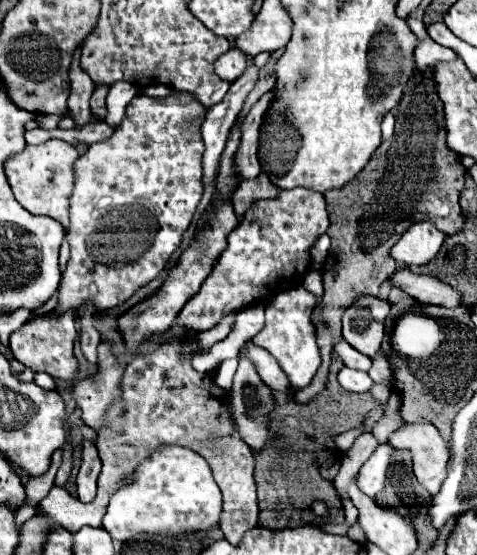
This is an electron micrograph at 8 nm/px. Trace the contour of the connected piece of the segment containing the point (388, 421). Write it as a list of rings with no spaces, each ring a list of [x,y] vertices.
[[[391,394],[389,408],[385,410],[383,420],[373,428],[373,434],[377,436],[379,442],[387,442],[389,434],[399,428],[397,424],[399,424],[399,398],[397,398],[397,394]]]

